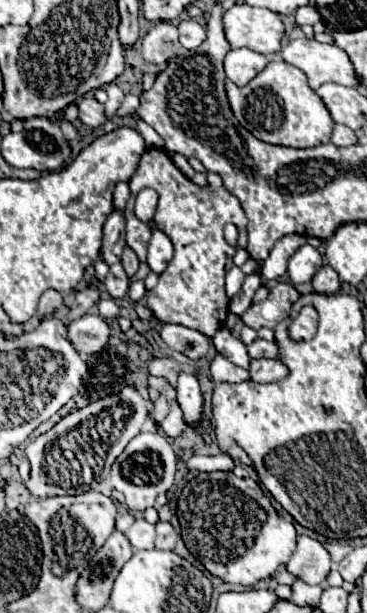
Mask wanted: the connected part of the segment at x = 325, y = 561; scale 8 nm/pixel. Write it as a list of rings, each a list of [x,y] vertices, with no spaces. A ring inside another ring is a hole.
[[[297,537],[297,551],[287,563],[287,571],[309,585],[321,585],[331,571],[331,555],[313,537]]]

